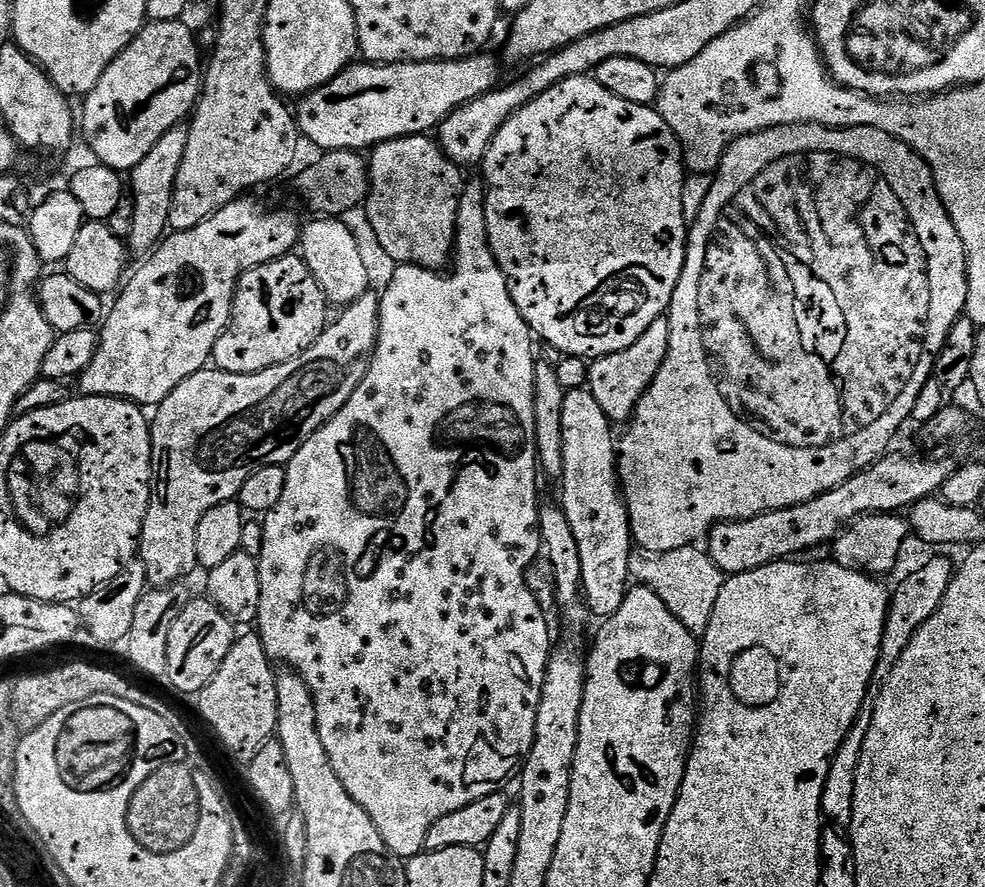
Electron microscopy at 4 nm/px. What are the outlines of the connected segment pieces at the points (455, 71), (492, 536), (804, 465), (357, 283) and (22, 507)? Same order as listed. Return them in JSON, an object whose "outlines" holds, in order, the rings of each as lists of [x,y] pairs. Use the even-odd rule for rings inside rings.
{"outlines":[[[[489,54],[464,56],[461,60],[417,60],[394,64],[353,62],[320,88],[308,93],[295,105],[294,115],[305,141],[317,144],[324,152],[371,150],[376,145],[402,138],[418,136],[439,129],[440,123],[454,110],[474,98],[491,92],[501,83],[500,64]]],[[[469,179],[465,183],[460,195],[458,206],[458,222],[456,223],[456,246],[454,259],[451,261],[450,270],[433,270],[423,268],[417,264],[397,264],[394,270],[394,278],[390,281],[384,292],[379,293],[380,298],[380,329],[376,340],[376,353],[372,356],[372,362],[368,372],[362,378],[362,382],[350,394],[346,406],[338,410],[338,414],[330,417],[324,425],[316,431],[307,442],[294,454],[294,458],[288,461],[286,467],[286,490],[282,490],[282,499],[278,506],[274,506],[272,512],[263,517],[264,541],[262,542],[262,554],[260,561],[260,581],[262,582],[262,602],[260,603],[260,615],[258,617],[258,635],[264,644],[266,654],[273,661],[281,660],[284,666],[296,672],[310,686],[310,694],[314,694],[314,706],[318,710],[318,734],[322,734],[322,746],[326,746],[326,754],[330,754],[330,766],[334,766],[334,774],[342,778],[342,786],[370,814],[374,826],[378,826],[378,834],[382,834],[382,842],[390,846],[390,850],[401,858],[419,856],[425,851],[424,843],[426,834],[430,834],[430,826],[438,822],[446,814],[454,814],[454,810],[462,810],[462,806],[470,806],[470,802],[478,802],[478,798],[486,798],[486,794],[501,791],[508,779],[517,775],[518,769],[523,765],[524,759],[530,754],[530,746],[534,742],[534,722],[538,718],[538,702],[542,698],[542,686],[548,669],[548,656],[554,647],[554,636],[548,633],[549,620],[544,617],[534,594],[526,586],[526,570],[534,558],[541,555],[540,542],[540,504],[536,500],[536,476],[538,477],[538,461],[536,459],[536,439],[534,438],[534,386],[536,385],[537,353],[532,353],[532,340],[534,333],[528,327],[528,323],[522,318],[518,306],[514,306],[514,298],[510,298],[508,279],[504,277],[503,270],[498,266],[496,255],[492,253],[490,246],[490,234],[486,230],[486,194],[487,187],[483,179]]],[[[787,124],[787,125],[786,125],[786,126],[782,126],[782,127],[781,127],[781,128],[767,128],[767,129],[766,129],[766,130],[762,130],[762,131],[761,131],[761,132],[752,132],[752,133],[751,133],[751,134],[750,134],[750,135],[749,135],[749,136],[743,136],[743,137],[742,137],[742,138],[738,138],[738,139],[737,139],[737,140],[736,140],[736,141],[734,141],[734,143],[732,143],[732,145],[730,145],[730,146],[729,146],[729,147],[728,147],[728,149],[726,149],[726,150],[725,150],[725,151],[724,151],[724,156],[723,156],[723,157],[722,157],[722,159],[721,159],[721,160],[720,160],[720,163],[719,163],[719,165],[718,165],[718,167],[717,167],[717,169],[716,169],[716,171],[715,171],[715,173],[714,173],[714,179],[716,179],[716,181],[714,181],[714,182],[713,182],[713,184],[712,184],[712,189],[710,189],[710,190],[709,190],[709,192],[708,192],[708,193],[706,193],[706,194],[705,194],[705,196],[704,196],[704,210],[705,210],[705,212],[704,212],[704,216],[703,216],[703,218],[702,218],[702,220],[703,220],[703,222],[704,222],[704,224],[705,224],[705,225],[706,225],[706,227],[705,227],[705,228],[706,228],[706,230],[696,230],[696,229],[693,229],[693,230],[692,230],[692,231],[689,231],[689,234],[688,234],[688,253],[687,253],[687,254],[686,254],[686,258],[685,258],[685,259],[684,259],[684,264],[701,264],[701,265],[702,265],[702,267],[703,267],[703,268],[704,268],[704,269],[703,269],[703,270],[702,270],[702,274],[701,274],[701,275],[700,275],[700,276],[696,276],[696,275],[695,275],[695,274],[693,274],[693,273],[682,273],[682,274],[681,274],[681,275],[680,275],[680,277],[679,277],[679,278],[678,278],[678,286],[677,286],[677,287],[676,287],[676,289],[675,289],[675,290],[674,290],[674,294],[673,294],[673,295],[672,295],[672,297],[671,297],[671,298],[670,298],[670,306],[669,306],[669,307],[668,307],[668,311],[667,311],[667,313],[666,313],[666,315],[667,315],[667,317],[668,317],[668,325],[669,325],[669,326],[670,326],[670,350],[666,350],[666,362],[662,362],[662,370],[658,370],[658,374],[657,374],[657,375],[656,375],[656,377],[655,377],[655,378],[654,378],[654,382],[653,382],[653,383],[652,383],[652,385],[650,385],[650,386],[649,386],[649,388],[648,388],[648,389],[647,389],[647,390],[646,390],[646,394],[645,394],[645,395],[644,395],[644,397],[642,397],[642,399],[641,399],[641,400],[640,400],[640,401],[639,401],[639,402],[638,402],[638,406],[637,406],[637,407],[636,407],[636,413],[635,413],[635,414],[633,414],[633,415],[632,415],[632,418],[631,418],[631,421],[630,421],[630,423],[629,423],[629,424],[628,424],[628,425],[627,425],[627,428],[626,428],[626,431],[628,431],[628,433],[626,433],[626,434],[625,434],[625,436],[624,436],[624,437],[622,437],[622,436],[620,436],[620,437],[619,437],[619,440],[618,440],[618,465],[619,465],[619,485],[620,485],[620,487],[621,487],[621,489],[622,489],[622,493],[623,493],[623,499],[624,499],[624,504],[625,504],[625,506],[626,506],[626,507],[627,507],[627,508],[628,508],[628,514],[629,514],[629,526],[630,526],[630,527],[632,527],[632,538],[633,538],[633,541],[635,541],[635,543],[636,543],[636,544],[637,544],[637,545],[639,545],[639,547],[640,547],[640,548],[641,548],[641,549],[643,549],[643,551],[644,551],[644,552],[645,552],[645,553],[648,553],[648,554],[655,554],[655,553],[661,553],[661,552],[666,552],[666,551],[670,551],[670,550],[676,550],[676,549],[677,549],[677,548],[679,548],[679,547],[690,547],[690,546],[692,546],[692,545],[695,545],[695,546],[696,546],[696,545],[699,545],[699,544],[700,544],[700,543],[701,543],[701,541],[703,541],[703,540],[704,540],[704,539],[705,539],[705,537],[707,537],[707,535],[708,535],[708,532],[709,532],[709,531],[710,531],[710,530],[711,530],[711,528],[712,528],[712,527],[713,527],[713,526],[715,526],[715,525],[716,525],[716,524],[721,524],[721,523],[722,523],[722,522],[726,522],[726,521],[727,521],[727,520],[745,520],[745,519],[746,519],[746,518],[754,518],[754,517],[755,517],[755,516],[757,516],[757,515],[758,515],[758,514],[762,514],[762,513],[763,513],[763,512],[773,512],[773,511],[774,511],[774,510],[782,510],[782,509],[783,509],[783,508],[789,508],[789,507],[790,507],[790,506],[798,506],[798,505],[799,505],[799,504],[801,504],[801,503],[802,503],[802,502],[810,502],[810,498],[818,498],[818,494],[826,494],[826,493],[827,493],[827,492],[829,492],[829,491],[830,491],[830,490],[834,490],[834,489],[835,489],[835,488],[837,488],[837,487],[838,487],[838,486],[842,486],[842,482],[846,482],[846,481],[847,481],[847,480],[849,480],[849,479],[850,479],[850,478],[854,478],[854,474],[858,474],[858,473],[859,473],[859,472],[861,472],[861,471],[862,471],[862,470],[866,470],[866,469],[867,469],[867,468],[870,468],[870,467],[872,467],[872,465],[873,465],[873,464],[875,464],[875,463],[876,463],[876,461],[878,461],[878,460],[880,460],[880,459],[881,459],[881,458],[882,458],[882,457],[883,457],[883,456],[886,456],[886,455],[889,455],[889,452],[890,452],[890,449],[891,449],[891,448],[888,448],[888,447],[890,447],[890,446],[891,446],[891,444],[892,444],[892,439],[894,439],[894,438],[895,438],[895,436],[896,436],[896,435],[898,435],[898,434],[899,434],[899,432],[900,432],[900,427],[902,427],[902,426],[903,426],[903,424],[904,424],[904,423],[906,423],[906,422],[907,422],[907,423],[909,423],[909,420],[910,420],[910,417],[911,417],[911,415],[912,415],[912,411],[913,411],[913,410],[914,410],[914,402],[918,402],[918,393],[917,393],[917,392],[904,392],[904,396],[900,396],[900,404],[896,404],[896,408],[892,408],[892,412],[888,412],[888,416],[884,416],[884,420],[880,420],[880,424],[876,424],[876,418],[874,418],[874,420],[872,420],[872,422],[868,422],[868,424],[864,424],[864,422],[860,422],[860,424],[858,424],[858,422],[856,422],[856,418],[852,418],[852,416],[850,416],[850,418],[848,418],[848,410],[846,410],[846,406],[844,406],[844,404],[838,404],[838,402],[836,402],[836,398],[834,398],[834,396],[832,396],[832,398],[830,398],[830,400],[828,400],[828,404],[826,404],[826,406],[828,406],[828,408],[826,408],[826,412],[824,412],[824,422],[822,422],[822,414],[820,414],[820,410],[822,410],[822,408],[820,408],[820,404],[818,404],[818,410],[816,410],[816,412],[814,412],[814,414],[812,414],[812,412],[810,412],[810,428],[804,428],[804,430],[800,430],[800,432],[798,432],[798,430],[794,430],[794,432],[792,432],[792,434],[790,434],[790,438],[792,438],[792,440],[790,440],[790,444],[792,444],[792,446],[791,446],[791,448],[789,448],[789,447],[783,447],[783,446],[778,446],[778,445],[777,445],[777,444],[775,444],[775,442],[770,442],[770,438],[766,438],[766,437],[765,437],[765,436],[763,436],[763,434],[761,434],[761,432],[760,432],[760,430],[759,430],[759,427],[756,427],[756,426],[753,426],[753,425],[752,425],[752,424],[751,424],[751,423],[749,423],[749,421],[748,421],[748,420],[747,420],[747,419],[744,419],[744,418],[741,418],[741,417],[740,417],[740,416],[739,416],[739,415],[738,415],[738,413],[736,413],[736,411],[735,411],[735,410],[733,410],[733,409],[732,409],[732,407],[731,407],[731,406],[730,406],[730,405],[729,405],[729,404],[728,404],[728,400],[727,400],[727,398],[725,398],[725,396],[723,396],[723,395],[722,395],[722,393],[721,393],[721,392],[720,392],[720,385],[719,385],[719,383],[718,383],[718,381],[717,381],[717,379],[716,379],[716,377],[715,377],[715,375],[714,375],[714,369],[713,369],[713,366],[712,366],[712,361],[711,361],[711,360],[709,360],[709,358],[708,358],[708,351],[707,351],[707,350],[706,350],[706,346],[705,346],[705,345],[704,345],[704,334],[705,334],[705,329],[704,329],[704,328],[703,328],[703,327],[702,327],[702,321],[701,321],[701,319],[700,319],[700,307],[699,307],[699,306],[698,306],[698,294],[710,294],[710,306],[714,306],[714,312],[718,312],[718,306],[726,306],[726,308],[720,308],[720,310],[722,310],[722,312],[724,312],[724,310],[726,310],[726,316],[728,316],[728,312],[730,312],[730,314],[732,314],[732,312],[734,312],[734,308],[736,308],[736,312],[738,312],[738,314],[740,314],[740,319],[739,319],[739,320],[740,320],[740,326],[741,326],[741,329],[743,329],[743,331],[744,331],[744,332],[745,332],[745,333],[746,333],[746,336],[747,336],[747,332],[748,332],[748,336],[749,336],[749,338],[750,338],[750,339],[752,339],[752,344],[753,344],[753,346],[754,346],[754,347],[756,347],[756,348],[757,348],[757,350],[758,350],[758,351],[760,351],[760,356],[761,356],[761,358],[760,358],[760,360],[761,360],[761,361],[762,361],[762,366],[786,366],[786,368],[802,368],[802,362],[806,362],[806,368],[808,368],[808,374],[814,374],[814,376],[820,376],[820,374],[826,374],[826,364],[828,364],[828,366],[830,366],[830,368],[828,368],[828,374],[832,374],[832,372],[830,372],[830,370],[834,370],[834,374],[836,374],[836,378],[838,378],[838,386],[840,386],[840,388],[844,388],[844,380],[842,380],[842,378],[840,378],[840,374],[838,374],[838,368],[850,368],[850,366],[844,366],[844,364],[842,364],[842,366],[840,366],[840,364],[838,364],[838,362],[840,362],[840,356],[846,356],[846,354],[850,354],[850,352],[846,352],[846,350],[844,350],[844,348],[846,348],[846,346],[850,346],[850,344],[848,344],[848,338],[850,338],[850,336],[852,336],[852,340],[860,340],[860,342],[858,342],[858,346],[860,346],[860,344],[864,344],[864,348],[860,348],[860,352],[868,352],[868,356],[872,356],[872,360],[880,360],[880,364],[876,364],[876,368],[884,368],[884,372],[888,372],[888,368],[904,368],[904,364],[908,364],[908,360],[916,360],[916,357],[918,357],[918,355],[919,355],[919,353],[920,353],[920,337],[922,337],[922,335],[923,335],[923,330],[924,330],[924,312],[928,312],[928,284],[925,284],[925,281],[924,281],[924,256],[920,256],[920,244],[916,244],[916,236],[912,236],[912,232],[908,232],[908,224],[904,224],[904,212],[900,212],[900,204],[896,204],[896,196],[892,196],[892,192],[888,192],[888,182],[890,182],[890,183],[891,183],[891,184],[892,184],[892,188],[896,188],[896,192],[900,192],[900,200],[904,200],[904,204],[908,204],[908,212],[912,212],[912,220],[916,220],[916,232],[920,232],[920,240],[924,240],[924,248],[928,248],[928,264],[932,264],[932,317],[931,317],[931,318],[930,318],[930,325],[929,325],[929,330],[928,330],[928,348],[932,348],[932,352],[940,352],[940,351],[942,351],[942,350],[943,350],[943,348],[944,348],[944,344],[945,344],[945,342],[947,342],[947,340],[948,340],[948,335],[949,335],[949,334],[950,334],[950,330],[951,330],[951,329],[952,329],[952,327],[953,327],[953,326],[954,326],[954,322],[958,322],[958,321],[959,321],[959,320],[960,320],[960,317],[961,317],[961,316],[963,316],[963,315],[965,315],[965,312],[966,312],[966,309],[967,309],[967,307],[968,307],[968,255],[967,255],[967,254],[966,254],[966,250],[965,250],[965,249],[964,249],[964,247],[963,247],[963,246],[962,246],[962,238],[958,238],[958,230],[957,230],[957,229],[956,229],[956,227],[955,227],[955,226],[954,226],[954,222],[953,222],[953,221],[952,221],[952,219],[951,219],[951,218],[950,218],[950,214],[949,214],[949,213],[948,213],[948,211],[947,211],[947,210],[946,210],[946,206],[945,206],[945,205],[944,205],[944,203],[943,203],[943,202],[942,202],[942,198],[941,198],[941,197],[940,197],[940,195],[939,195],[939,194],[938,194],[938,190],[937,190],[937,189],[936,189],[936,183],[935,183],[935,182],[934,182],[934,178],[933,178],[933,177],[932,177],[932,170],[931,170],[931,168],[929,168],[929,167],[928,167],[928,163],[926,163],[926,161],[924,161],[924,159],[923,159],[923,158],[922,158],[922,157],[920,157],[920,155],[919,155],[919,154],[918,154],[918,153],[916,153],[916,151],[914,151],[914,150],[913,150],[913,149],[912,149],[912,148],[911,148],[911,147],[910,147],[910,146],[906,146],[906,145],[905,145],[905,144],[904,144],[904,143],[902,143],[902,142],[901,142],[901,140],[895,140],[895,139],[894,139],[894,138],[893,138],[893,137],[892,137],[892,136],[891,136],[891,135],[890,135],[890,134],[886,134],[886,133],[885,133],[885,132],[883,132],[883,131],[882,131],[882,130],[878,130],[878,129],[877,129],[877,128],[838,128],[838,129],[836,129],[836,132],[835,132],[835,133],[834,133],[834,135],[832,135],[832,140],[830,140],[830,128],[826,128],[826,127],[824,127],[824,125],[822,125],[822,124]],[[844,156],[853,156],[853,157],[854,157],[854,159],[856,159],[856,160],[861,160],[861,161],[862,161],[862,162],[866,162],[866,163],[867,163],[867,164],[868,164],[868,165],[867,165],[867,166],[866,166],[866,170],[864,170],[864,174],[848,174],[848,172],[844,172],[844,164],[842,164],[842,162],[844,162]],[[844,204],[848,204],[848,208],[850,208],[850,210],[852,210],[852,212],[854,212],[854,214],[856,214],[856,216],[852,216],[852,244],[850,244],[850,254],[834,254],[834,250],[832,250],[832,240],[830,240],[830,238],[834,238],[834,240],[836,240],[836,236],[832,236],[832,224],[828,224],[828,216],[844,216]],[[874,208],[878,208],[878,214],[872,214],[872,210],[874,210]],[[719,210],[738,210],[738,212],[740,212],[740,218],[715,218],[715,216],[714,216],[714,215],[712,215],[712,213],[713,213],[713,212],[715,212],[715,211],[719,211]],[[715,220],[742,220],[742,222],[748,222],[748,224],[750,224],[750,226],[752,226],[752,228],[756,228],[756,234],[758,234],[758,236],[756,236],[756,238],[762,238],[762,240],[764,240],[764,244],[766,244],[766,246],[770,246],[770,250],[772,250],[772,252],[774,252],[774,254],[776,254],[776,256],[778,256],[778,258],[782,258],[782,260],[784,260],[784,262],[786,262],[786,266],[788,266],[788,268],[790,268],[790,270],[792,270],[792,272],[816,272],[816,274],[818,274],[818,276],[816,276],[816,274],[814,274],[814,276],[812,276],[812,280],[824,280],[824,300],[820,300],[820,296],[816,296],[816,292],[812,292],[812,288],[808,288],[808,296],[804,296],[804,288],[796,288],[796,280],[792,280],[792,272],[764,272],[764,266],[762,266],[762,262],[760,262],[760,258],[758,258],[758,254],[756,254],[756,252],[754,252],[754,248],[752,248],[752,244],[746,244],[746,242],[748,242],[748,240],[746,240],[746,236],[744,236],[744,234],[742,234],[742,232],[738,232],[738,230],[736,230],[736,228],[730,228],[730,226],[728,226],[728,224],[716,224],[716,223],[714,223],[714,222],[715,222]],[[828,288],[830,288],[830,292],[836,292],[836,298],[837,298],[837,300],[826,300],[826,298],[828,298]],[[837,304],[838,304],[838,305],[839,305],[839,312],[840,312],[840,313],[842,313],[842,314],[843,314],[843,315],[846,315],[846,318],[850,318],[850,320],[866,320],[866,322],[848,322],[848,326],[850,326],[850,332],[852,332],[852,334],[850,334],[850,336],[844,336],[844,332],[840,332],[840,328],[836,328],[836,320],[832,320],[832,315],[833,315],[833,314],[834,314],[834,313],[833,313],[833,312],[828,312],[828,308],[836,308],[836,306],[837,306]],[[820,312],[824,312],[824,316],[828,316],[828,320],[816,320],[816,316],[820,316]],[[884,336],[890,336],[890,340],[886,340],[886,342],[888,342],[888,344],[886,344],[886,346],[884,346],[884,342],[882,342],[882,338],[884,338]]],[[[312,218],[307,225],[303,225],[298,245],[299,255],[306,262],[310,274],[318,282],[322,294],[329,305],[347,306],[354,304],[362,294],[369,290],[369,283],[364,263],[361,259],[361,251],[354,240],[354,234],[344,225],[340,218]]],[[[64,428],[64,432],[44,432],[44,436],[28,436],[28,440],[24,440],[24,444],[20,444],[20,448],[16,448],[16,452],[12,452],[12,460],[8,460],[8,468],[4,468],[4,492],[8,492],[8,512],[12,512],[12,520],[16,520],[16,524],[20,524],[20,532],[24,532],[24,536],[32,536],[32,540],[52,540],[52,536],[56,536],[56,532],[60,532],[60,528],[68,528],[68,524],[72,524],[72,516],[76,516],[74,514],[74,496],[84,492],[84,484],[77,484],[79,480],[82,480],[82,468],[80,470],[74,468],[74,460],[76,460],[76,456],[86,452],[86,442],[92,442],[92,440],[88,440],[88,432],[84,432],[84,428]]]]}

